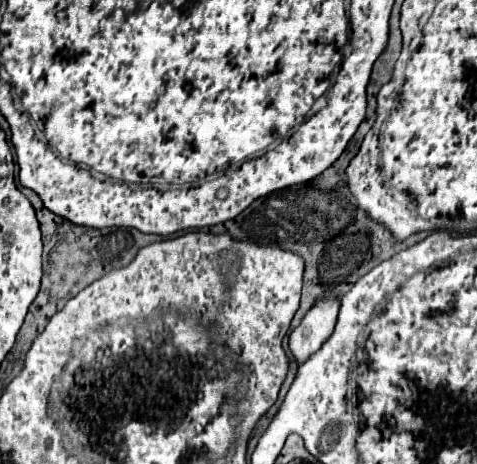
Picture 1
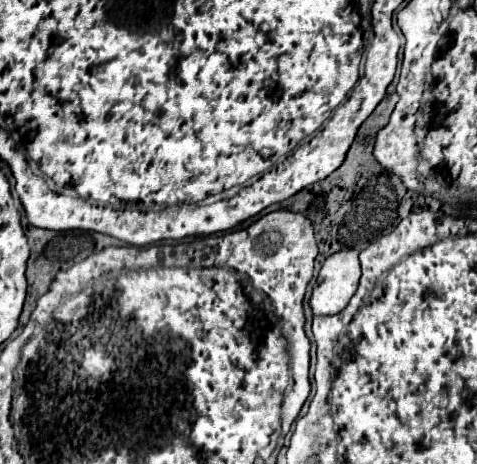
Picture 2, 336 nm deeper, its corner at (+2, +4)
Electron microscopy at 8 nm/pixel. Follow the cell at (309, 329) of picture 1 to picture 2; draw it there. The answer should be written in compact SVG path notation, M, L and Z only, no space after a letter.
M341 250L323 262L311 294L311 310L315 316L337 314L349 304L361 276L357 256L357 250Z

